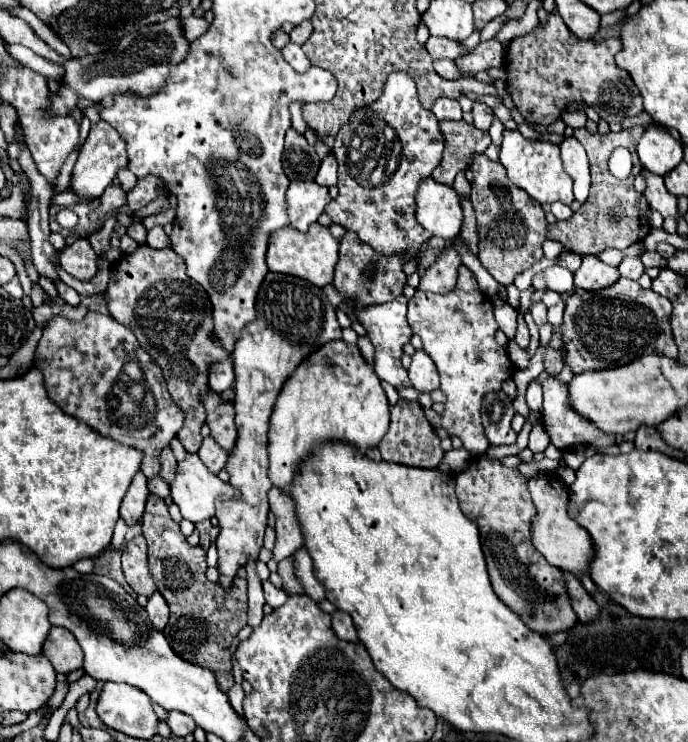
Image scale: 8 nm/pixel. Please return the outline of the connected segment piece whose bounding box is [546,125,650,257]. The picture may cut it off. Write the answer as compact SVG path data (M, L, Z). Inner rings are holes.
M642 125L622 129L620 133L610 131L606 135L600 135L598 131L590 133L586 127L574 131L574 137L584 145L588 159L590 159L590 171L592 171L590 195L570 219L550 223L546 239L558 241L573 253L584 257L584 255L598 255L610 247L626 249L632 243L638 243L648 235L650 223L646 219L646 213L650 207L648 207L644 195L634 189L634 177L638 175L638 171L642 171L642 165L640 165L638 155L636 155L636 145L638 145L638 139L642 137L642 133L644 133ZM616 147L628 147L628 151L632 153L634 169L632 169L628 179L616 179L608 169L608 159Z

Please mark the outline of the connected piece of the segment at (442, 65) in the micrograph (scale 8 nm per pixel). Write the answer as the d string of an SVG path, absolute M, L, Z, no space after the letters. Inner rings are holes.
M438 59L438 61L434 61L434 69L444 79L460 79L460 77L464 77L460 73L456 61L450 61L450 59Z

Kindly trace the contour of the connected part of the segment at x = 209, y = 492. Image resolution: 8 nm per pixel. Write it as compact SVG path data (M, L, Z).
M190 453L184 461L178 463L176 479L174 479L174 483L170 483L170 497L180 507L180 513L184 519L188 519L192 523L200 523L204 519L214 517L216 501L238 499L238 491L230 483L218 479L218 475L210 473L208 467L204 467L204 463L200 461L200 457L196 453Z

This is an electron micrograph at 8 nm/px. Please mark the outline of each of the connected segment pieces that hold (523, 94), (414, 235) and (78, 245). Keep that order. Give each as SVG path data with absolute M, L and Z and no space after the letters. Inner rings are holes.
M558 11L550 13L546 25L538 25L532 33L512 39L508 47L508 87L516 109L526 121L544 127L560 119L568 101L592 105L608 123L622 123L622 119L642 113L642 97L632 77L614 63L618 51L622 51L620 37L608 37L604 41L576 39Z
M394 71L388 75L386 87L370 107L356 109L350 121L338 131L332 153L338 161L338 197L326 205L326 213L334 223L356 231L362 241L370 243L380 253L418 253L420 245L432 235L416 221L416 191L422 179L428 179L440 165L444 153L444 135L440 135L438 119L432 111L424 109L418 99L416 81L406 71Z
M76 239L60 253L61 267L76 279L92 279L96 275L98 255L92 251L88 239Z

